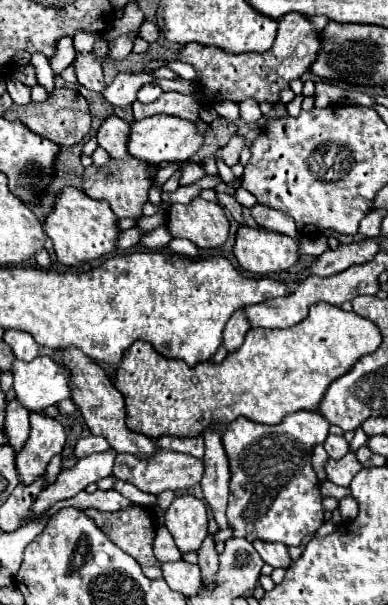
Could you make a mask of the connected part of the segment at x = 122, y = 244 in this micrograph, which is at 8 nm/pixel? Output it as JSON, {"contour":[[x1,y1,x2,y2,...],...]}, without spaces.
{"contour":[[136,227,122,231,120,237,118,237,118,241,116,241,116,251,126,251,126,249,134,247,140,237,142,237,142,231,136,229]]}

